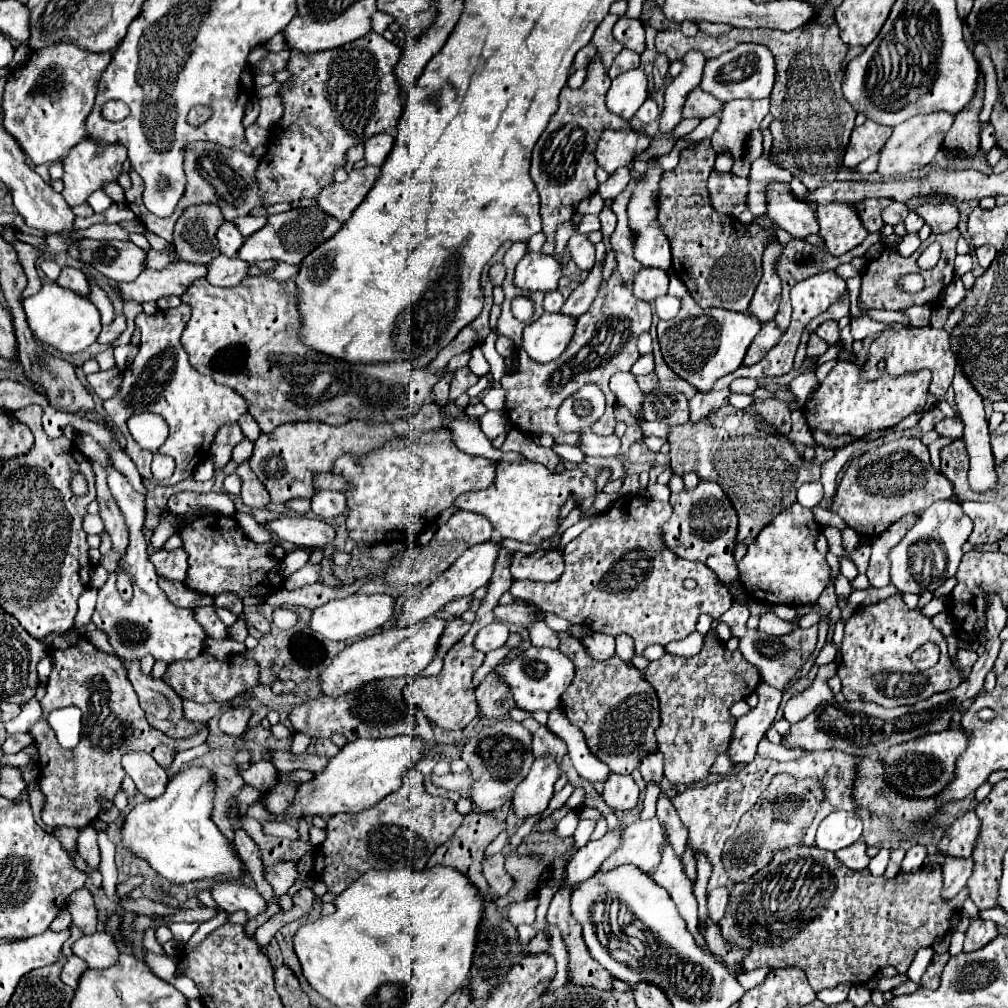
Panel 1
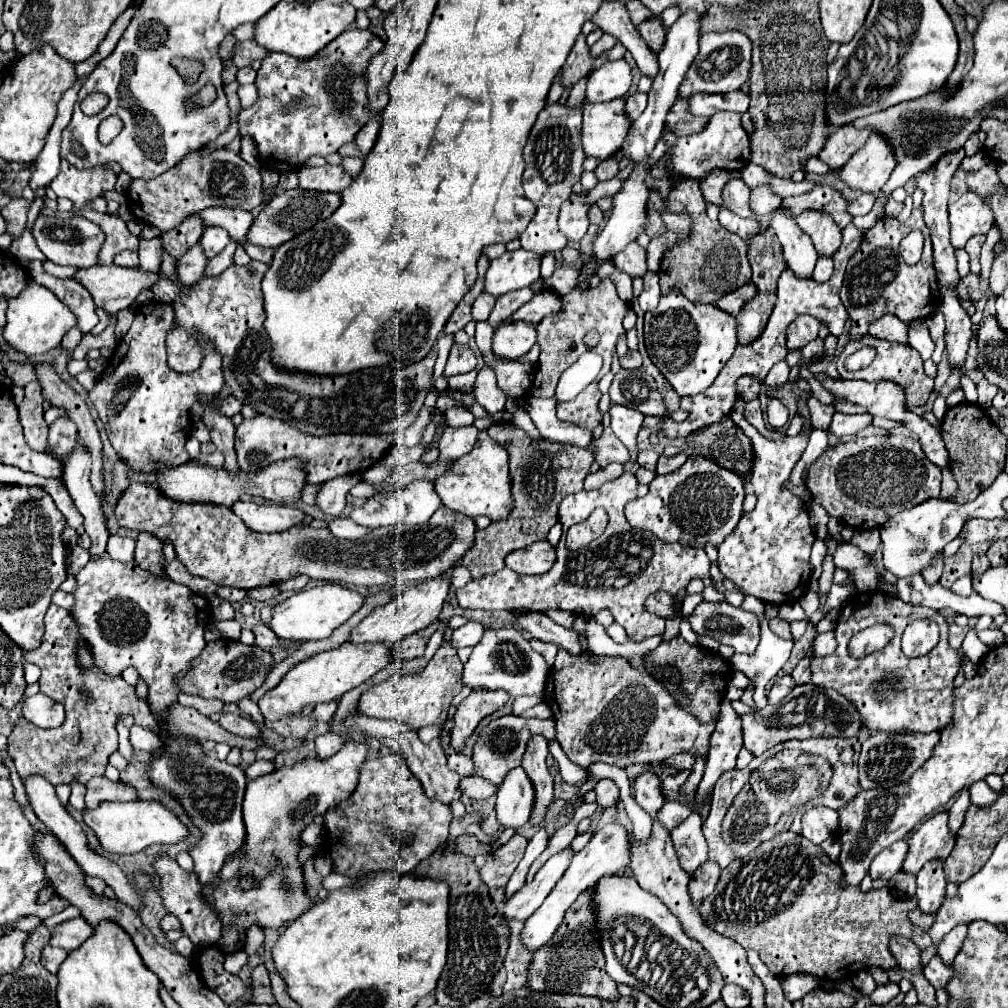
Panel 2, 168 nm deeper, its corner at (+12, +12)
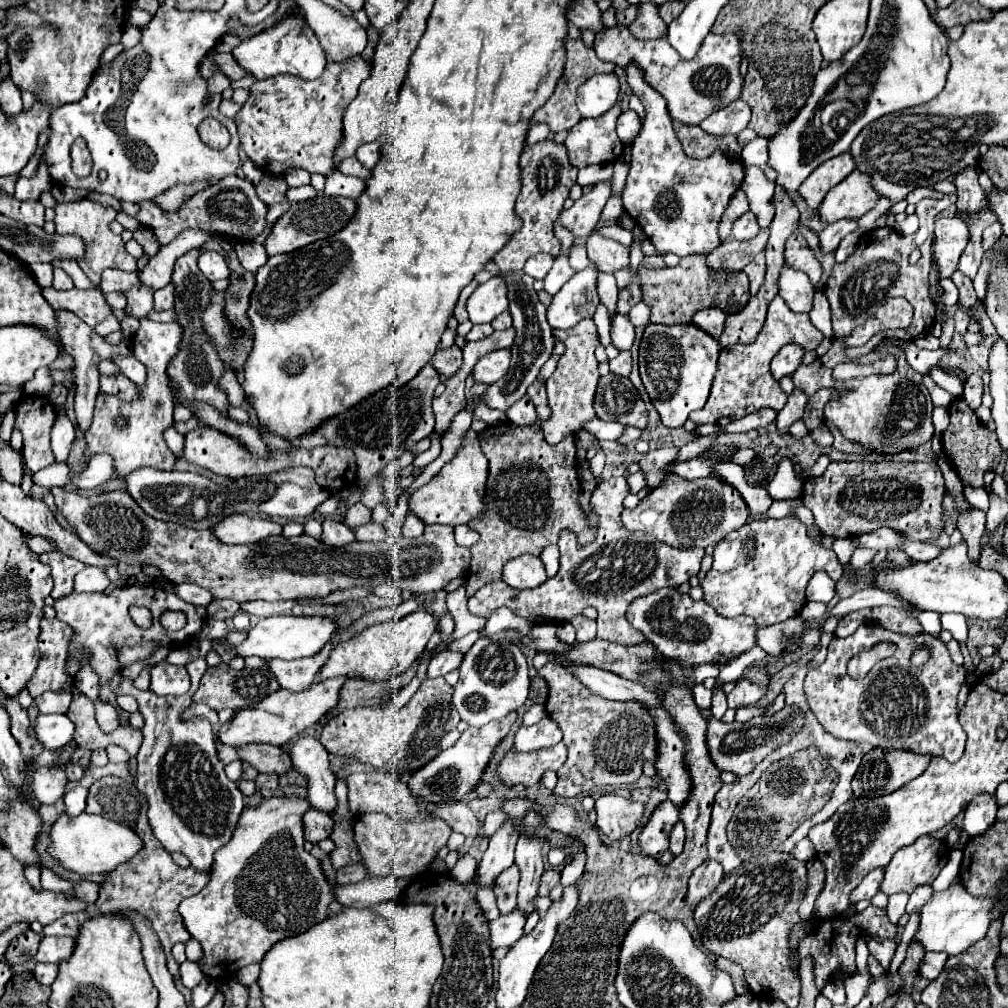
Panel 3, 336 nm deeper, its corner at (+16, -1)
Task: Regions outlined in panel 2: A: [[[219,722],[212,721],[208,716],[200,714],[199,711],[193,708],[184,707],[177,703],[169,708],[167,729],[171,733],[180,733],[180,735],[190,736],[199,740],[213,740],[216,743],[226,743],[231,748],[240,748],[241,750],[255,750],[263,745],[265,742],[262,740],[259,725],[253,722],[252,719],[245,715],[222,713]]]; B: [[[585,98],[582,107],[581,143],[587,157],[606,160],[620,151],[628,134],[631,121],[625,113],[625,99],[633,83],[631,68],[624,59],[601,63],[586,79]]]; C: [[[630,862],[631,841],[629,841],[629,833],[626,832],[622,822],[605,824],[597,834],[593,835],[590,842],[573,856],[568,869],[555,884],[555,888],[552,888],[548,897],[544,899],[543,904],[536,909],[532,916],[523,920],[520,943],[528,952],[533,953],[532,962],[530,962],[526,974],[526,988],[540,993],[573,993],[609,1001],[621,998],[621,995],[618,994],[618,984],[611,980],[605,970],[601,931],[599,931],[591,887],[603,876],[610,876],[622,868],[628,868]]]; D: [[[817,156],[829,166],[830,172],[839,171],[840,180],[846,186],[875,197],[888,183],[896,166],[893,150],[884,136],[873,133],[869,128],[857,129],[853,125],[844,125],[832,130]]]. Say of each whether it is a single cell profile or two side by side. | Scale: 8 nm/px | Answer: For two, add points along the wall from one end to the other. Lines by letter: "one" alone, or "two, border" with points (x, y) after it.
A: two, border (217, 723), (237, 735), (261, 740)
B: two, border (625, 97), (615, 97), (608, 101), (586, 101)
C: two, border (590, 889), (582, 891), (577, 896), (550, 939), (532, 952)
D: two, border (872, 132), (856, 151), (839, 170)

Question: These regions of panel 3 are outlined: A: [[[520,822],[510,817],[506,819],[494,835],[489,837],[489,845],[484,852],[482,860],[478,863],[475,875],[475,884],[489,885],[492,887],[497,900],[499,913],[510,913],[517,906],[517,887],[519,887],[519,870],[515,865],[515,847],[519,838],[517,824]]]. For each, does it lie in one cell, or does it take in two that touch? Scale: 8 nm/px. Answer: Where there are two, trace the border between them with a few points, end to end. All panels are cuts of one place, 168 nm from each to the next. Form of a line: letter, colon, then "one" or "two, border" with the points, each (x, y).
A: two, border (514, 864), (512, 863), (504, 868), (492, 880), (491, 885)

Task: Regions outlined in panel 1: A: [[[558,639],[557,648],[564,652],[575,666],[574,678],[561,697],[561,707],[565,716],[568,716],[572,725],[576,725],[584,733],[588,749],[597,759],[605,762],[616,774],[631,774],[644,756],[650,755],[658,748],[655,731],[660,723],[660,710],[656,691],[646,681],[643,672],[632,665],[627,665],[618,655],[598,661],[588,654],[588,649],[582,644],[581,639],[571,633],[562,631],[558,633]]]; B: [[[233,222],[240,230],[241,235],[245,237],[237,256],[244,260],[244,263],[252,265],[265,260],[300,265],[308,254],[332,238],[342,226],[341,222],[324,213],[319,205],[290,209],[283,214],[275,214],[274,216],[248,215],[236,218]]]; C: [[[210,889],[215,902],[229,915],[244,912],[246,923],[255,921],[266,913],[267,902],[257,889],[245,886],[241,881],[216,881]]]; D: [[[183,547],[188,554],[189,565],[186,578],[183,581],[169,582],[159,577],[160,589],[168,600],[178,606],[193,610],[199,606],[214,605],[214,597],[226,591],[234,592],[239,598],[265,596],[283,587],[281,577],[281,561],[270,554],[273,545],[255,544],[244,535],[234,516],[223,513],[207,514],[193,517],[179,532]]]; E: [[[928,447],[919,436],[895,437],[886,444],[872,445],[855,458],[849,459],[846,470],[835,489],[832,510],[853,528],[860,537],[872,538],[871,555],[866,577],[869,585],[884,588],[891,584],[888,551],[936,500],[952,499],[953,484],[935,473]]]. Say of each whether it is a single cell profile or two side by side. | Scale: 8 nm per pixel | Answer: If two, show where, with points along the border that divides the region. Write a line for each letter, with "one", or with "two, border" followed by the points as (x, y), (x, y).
A: one
B: two, border (267, 216), (266, 223), (260, 229), (245, 237)
C: one
D: two, border (183, 581), (191, 589), (213, 597)
E: two, border (920, 513), (905, 513), (872, 538)

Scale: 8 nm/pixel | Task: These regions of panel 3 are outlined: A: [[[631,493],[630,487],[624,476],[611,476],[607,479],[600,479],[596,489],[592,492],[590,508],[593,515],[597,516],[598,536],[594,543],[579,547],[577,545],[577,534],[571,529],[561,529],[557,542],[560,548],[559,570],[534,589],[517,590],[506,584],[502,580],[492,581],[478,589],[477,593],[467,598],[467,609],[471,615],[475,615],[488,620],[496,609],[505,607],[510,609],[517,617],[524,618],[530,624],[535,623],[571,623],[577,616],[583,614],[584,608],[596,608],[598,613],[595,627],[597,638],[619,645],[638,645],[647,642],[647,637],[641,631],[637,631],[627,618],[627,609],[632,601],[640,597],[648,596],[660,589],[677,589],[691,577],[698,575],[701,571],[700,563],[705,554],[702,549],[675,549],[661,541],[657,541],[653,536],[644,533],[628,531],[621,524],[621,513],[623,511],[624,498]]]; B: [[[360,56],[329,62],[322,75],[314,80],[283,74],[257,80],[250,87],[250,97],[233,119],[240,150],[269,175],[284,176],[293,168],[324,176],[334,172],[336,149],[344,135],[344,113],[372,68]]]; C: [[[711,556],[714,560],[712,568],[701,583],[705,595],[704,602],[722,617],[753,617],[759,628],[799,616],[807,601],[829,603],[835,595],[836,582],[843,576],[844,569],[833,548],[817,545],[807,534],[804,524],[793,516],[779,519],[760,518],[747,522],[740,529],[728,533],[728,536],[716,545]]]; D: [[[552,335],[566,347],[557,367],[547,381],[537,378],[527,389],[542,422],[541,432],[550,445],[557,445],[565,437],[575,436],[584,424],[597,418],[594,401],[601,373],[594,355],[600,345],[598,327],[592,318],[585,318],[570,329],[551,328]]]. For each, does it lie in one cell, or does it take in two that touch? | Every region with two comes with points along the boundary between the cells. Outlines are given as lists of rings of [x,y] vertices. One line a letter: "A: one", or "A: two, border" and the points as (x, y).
A: one
B: one
C: two, border (836, 581), (824, 570), (818, 569), (806, 583), (804, 595), (807, 600)
D: two, border (545, 381), (544, 388), (550, 415), (543, 420)

